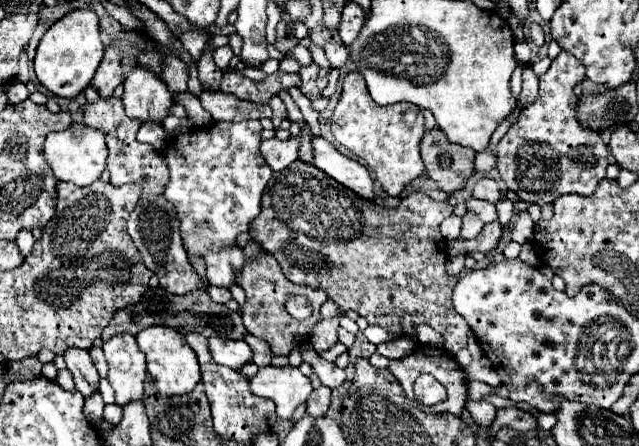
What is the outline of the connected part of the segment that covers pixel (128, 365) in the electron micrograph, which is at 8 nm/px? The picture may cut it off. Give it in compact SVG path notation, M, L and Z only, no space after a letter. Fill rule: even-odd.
M119 334L103 344L105 358L109 362L109 376L115 390L115 404L125 406L131 400L143 398L143 380L147 374L145 354L139 350L135 336Z

